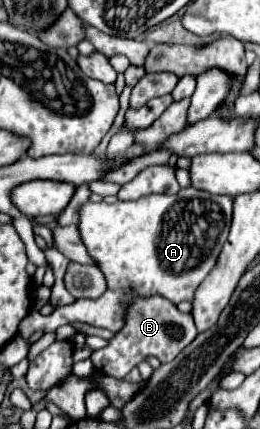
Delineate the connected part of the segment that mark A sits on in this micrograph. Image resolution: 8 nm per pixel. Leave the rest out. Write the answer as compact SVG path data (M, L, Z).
M182 188L174 196L146 196L142 200L134 202L86 202L80 210L80 232L82 242L86 244L90 256L94 256L98 268L104 272L108 282L108 292L104 292L98 300L76 300L70 304L70 316L50 316L46 318L48 328L46 332L54 332L58 326L68 324L66 320L76 320L72 308L90 308L90 324L108 328L112 332L118 332L122 328L124 320L124 308L128 304L128 292L136 296L150 296L160 294L172 300L174 304L182 300L192 300L194 290L198 284L206 278L206 274L212 270L218 252L222 250L222 244L228 238L228 228L232 222L232 196L214 196L204 190L196 188Z

